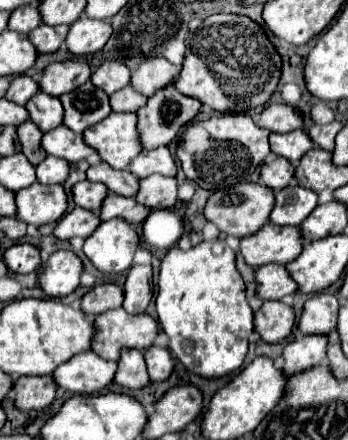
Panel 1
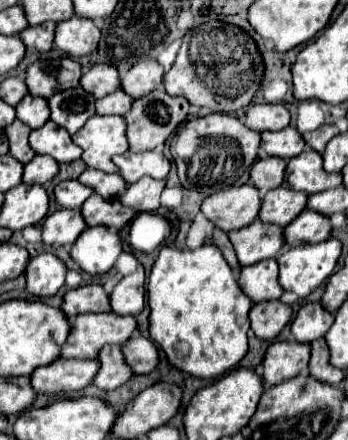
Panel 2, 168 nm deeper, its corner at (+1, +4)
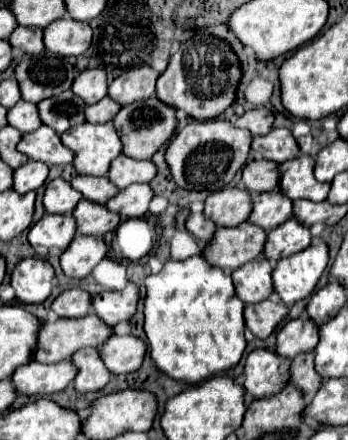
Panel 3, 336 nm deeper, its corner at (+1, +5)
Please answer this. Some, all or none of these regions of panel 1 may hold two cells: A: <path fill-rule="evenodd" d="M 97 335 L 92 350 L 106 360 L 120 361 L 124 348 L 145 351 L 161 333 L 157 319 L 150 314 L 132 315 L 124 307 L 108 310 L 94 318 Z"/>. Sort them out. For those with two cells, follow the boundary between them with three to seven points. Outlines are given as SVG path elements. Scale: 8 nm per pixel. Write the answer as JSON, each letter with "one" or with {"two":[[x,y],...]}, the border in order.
{"A":"one"}

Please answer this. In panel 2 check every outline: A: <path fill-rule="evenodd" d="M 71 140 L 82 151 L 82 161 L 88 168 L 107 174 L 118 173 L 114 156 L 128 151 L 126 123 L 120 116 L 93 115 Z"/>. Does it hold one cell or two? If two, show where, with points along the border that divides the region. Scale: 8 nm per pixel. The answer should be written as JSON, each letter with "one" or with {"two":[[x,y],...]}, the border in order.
{"A":"one"}

